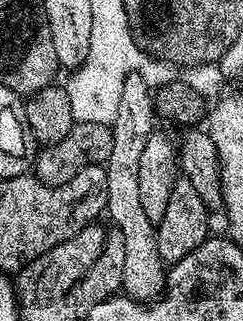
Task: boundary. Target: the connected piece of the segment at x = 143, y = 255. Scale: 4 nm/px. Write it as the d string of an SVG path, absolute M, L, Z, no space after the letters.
M131 73L124 80L120 97L119 112L116 113L112 132L112 156L104 163L108 176L108 200L106 210L108 218L124 236L124 280L122 290L125 297L136 302L151 303L161 299L166 288L167 271L158 251L158 235L155 223L148 220L140 201L140 155L144 144L148 144L151 134L155 133L156 115L152 90L137 73Z

